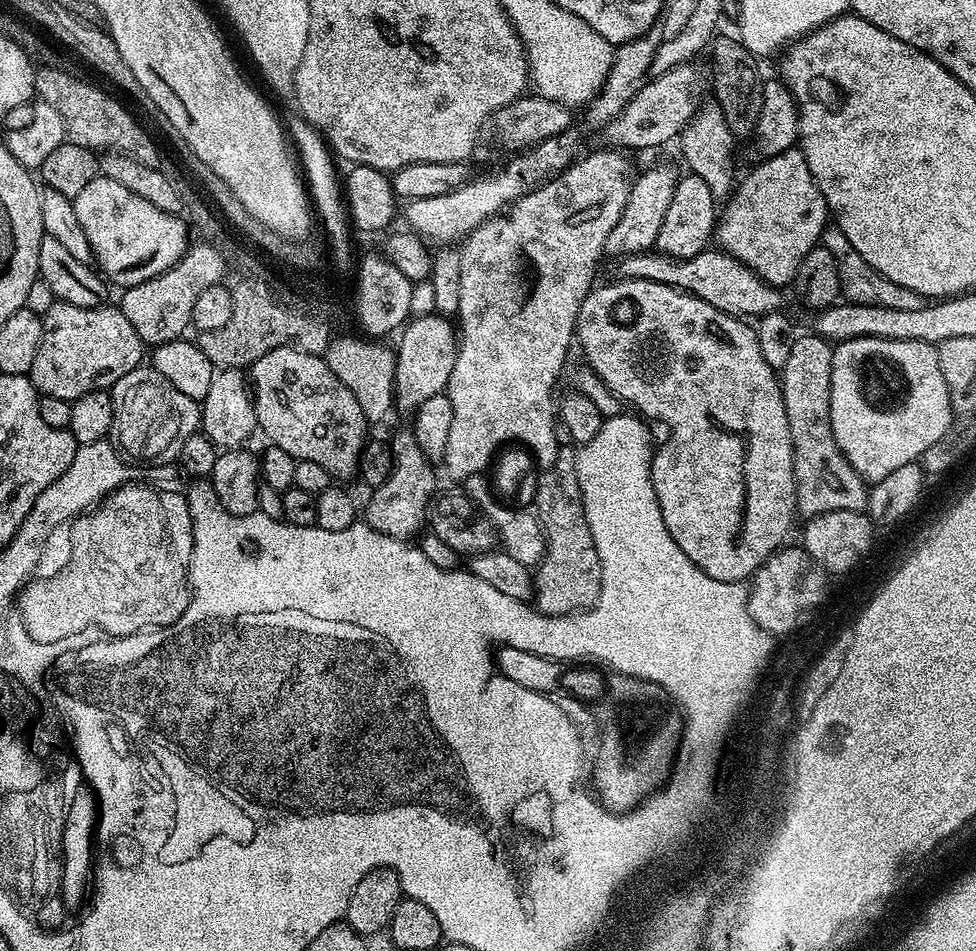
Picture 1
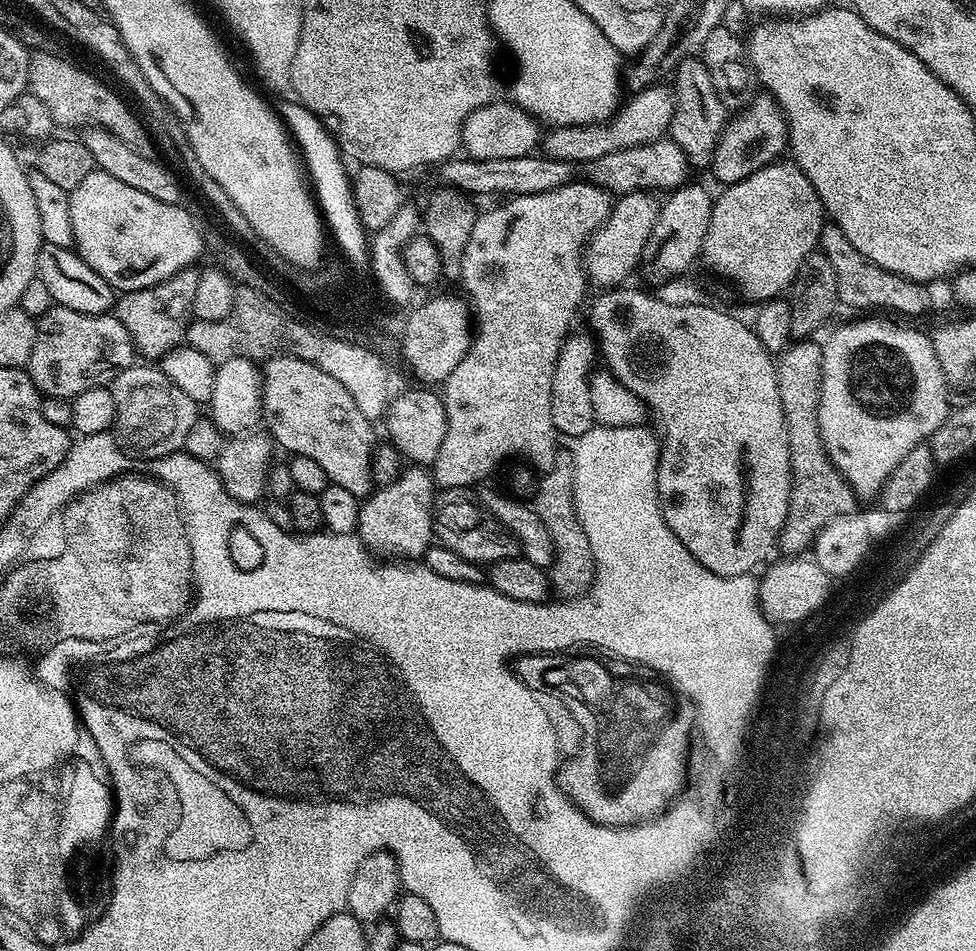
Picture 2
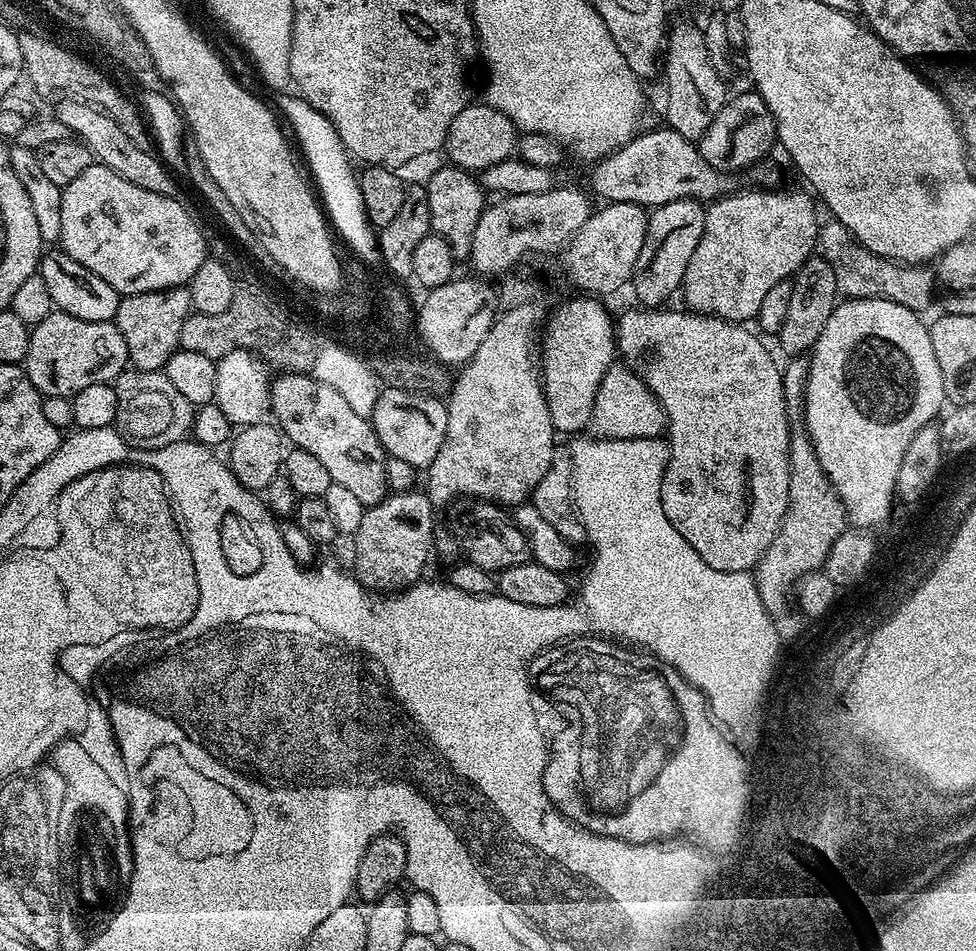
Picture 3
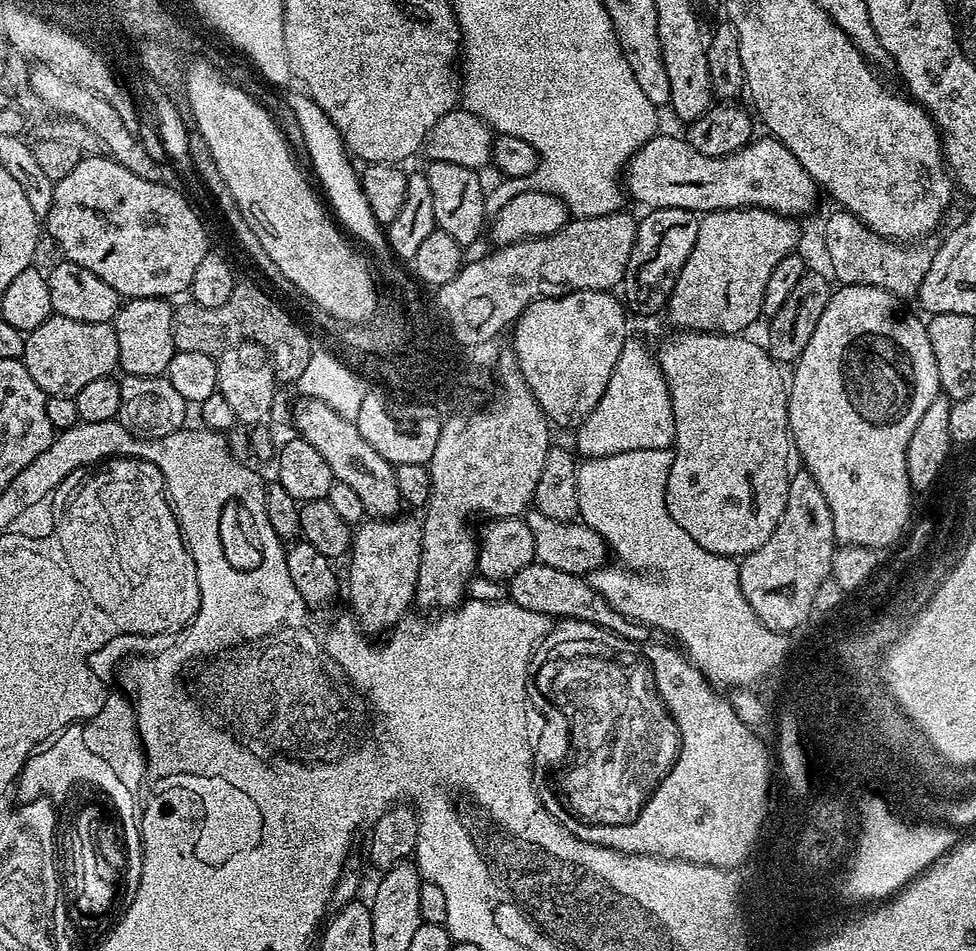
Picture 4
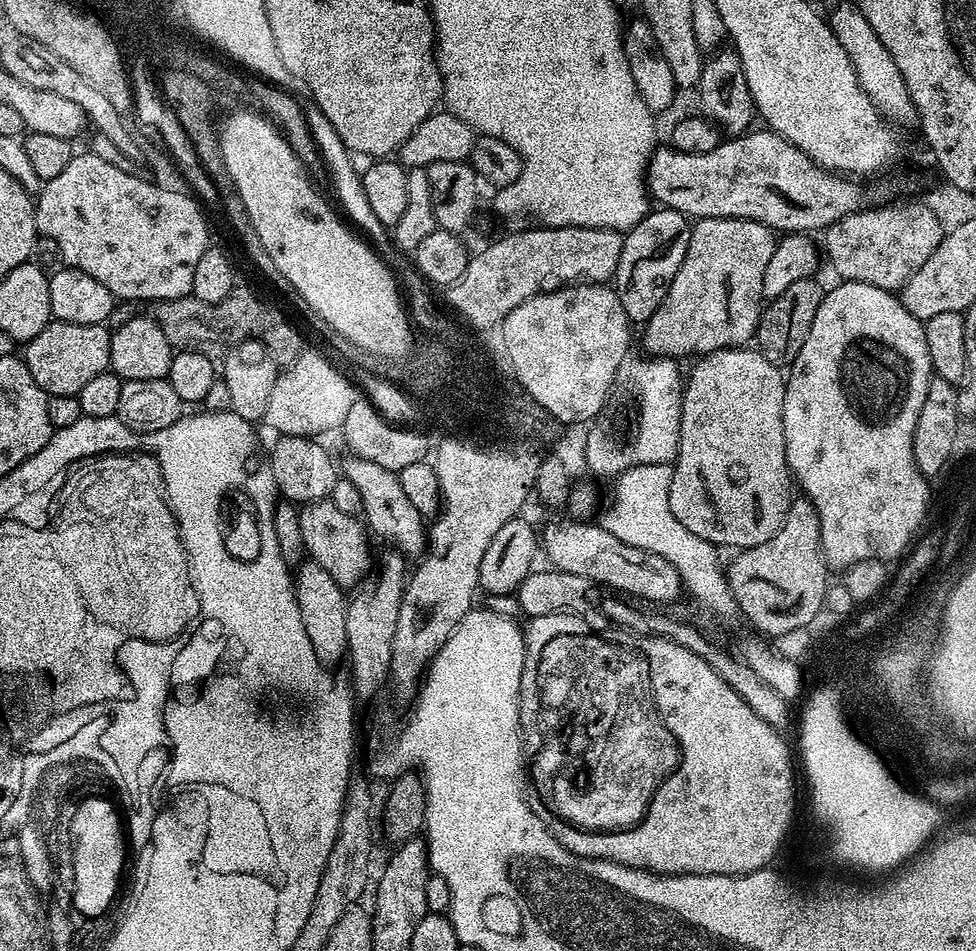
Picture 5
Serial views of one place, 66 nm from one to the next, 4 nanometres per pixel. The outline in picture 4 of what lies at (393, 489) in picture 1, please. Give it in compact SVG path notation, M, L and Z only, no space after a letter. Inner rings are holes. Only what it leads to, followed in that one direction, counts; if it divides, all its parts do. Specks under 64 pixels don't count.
M401 515L399 518L368 518L363 521L355 529L352 538L352 547L350 549L350 557L352 561L348 564L348 584L346 580L346 596L348 592L348 604L351 615L354 617L357 624L364 629L365 633L373 634L372 632L381 632L381 634L387 633L389 630L395 628L399 620L405 619L406 613L413 607L416 599L416 587L418 586L418 566L420 565L420 559L422 558L422 524L419 519L411 520L410 517Z

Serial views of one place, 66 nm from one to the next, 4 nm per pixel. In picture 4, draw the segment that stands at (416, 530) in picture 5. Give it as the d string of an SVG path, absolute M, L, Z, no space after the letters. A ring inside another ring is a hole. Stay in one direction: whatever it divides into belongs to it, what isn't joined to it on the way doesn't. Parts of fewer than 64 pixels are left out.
M307 398L297 399L296 413L292 420L296 423L299 439L310 442L326 463L330 465L332 478L335 482L346 482L362 501L364 515L368 518L392 518L401 511L402 501L398 494L396 470L393 464L386 462L378 450L373 450L370 442L358 434L353 421L342 418L334 409L327 408L325 404Z

